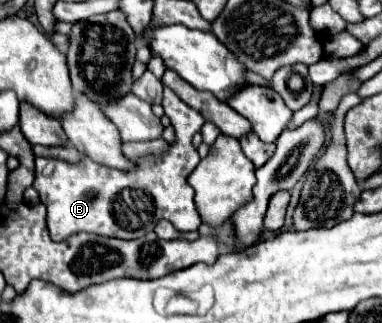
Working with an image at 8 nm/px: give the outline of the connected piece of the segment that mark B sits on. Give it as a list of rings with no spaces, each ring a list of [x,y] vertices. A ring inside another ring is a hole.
[[[164,88],[162,106],[164,106],[164,114],[170,118],[176,138],[174,138],[174,142],[170,142],[168,150],[162,152],[160,156],[134,158],[132,162],[136,164],[136,168],[132,168],[132,170],[122,172],[122,170],[106,168],[102,164],[92,162],[88,156],[84,156],[78,164],[70,164],[70,162],[58,160],[58,158],[36,158],[34,188],[38,190],[42,204],[48,208],[46,224],[48,224],[48,232],[50,232],[52,240],[62,242],[64,238],[68,238],[70,234],[76,234],[76,232],[92,232],[92,234],[100,234],[100,236],[134,240],[134,238],[140,238],[140,236],[152,232],[154,226],[162,218],[170,220],[180,232],[198,230],[198,226],[202,224],[202,218],[194,206],[194,190],[188,184],[188,176],[194,172],[194,168],[200,162],[200,156],[198,156],[196,148],[192,146],[192,136],[194,136],[194,132],[198,132],[202,128],[202,124],[206,120],[194,108],[186,106],[170,88]]]

